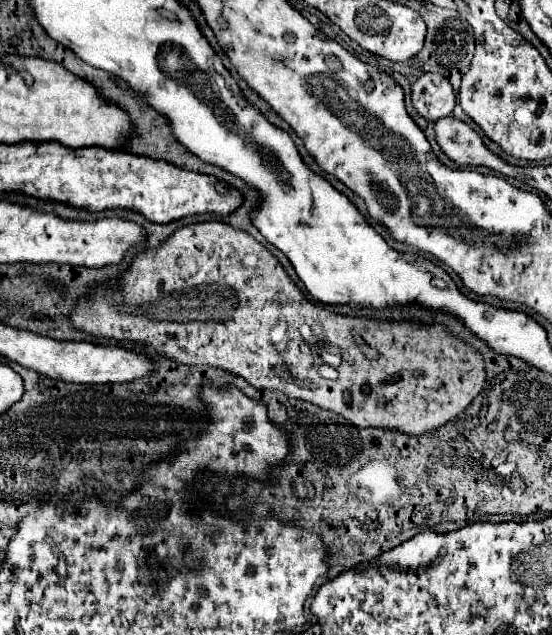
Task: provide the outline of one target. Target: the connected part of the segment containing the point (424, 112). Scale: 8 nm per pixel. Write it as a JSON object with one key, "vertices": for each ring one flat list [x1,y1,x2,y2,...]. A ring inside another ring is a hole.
{"vertices":[[425,72,411,86,411,102,415,110,427,120,451,116,455,106,455,92,449,80,437,72]]}

